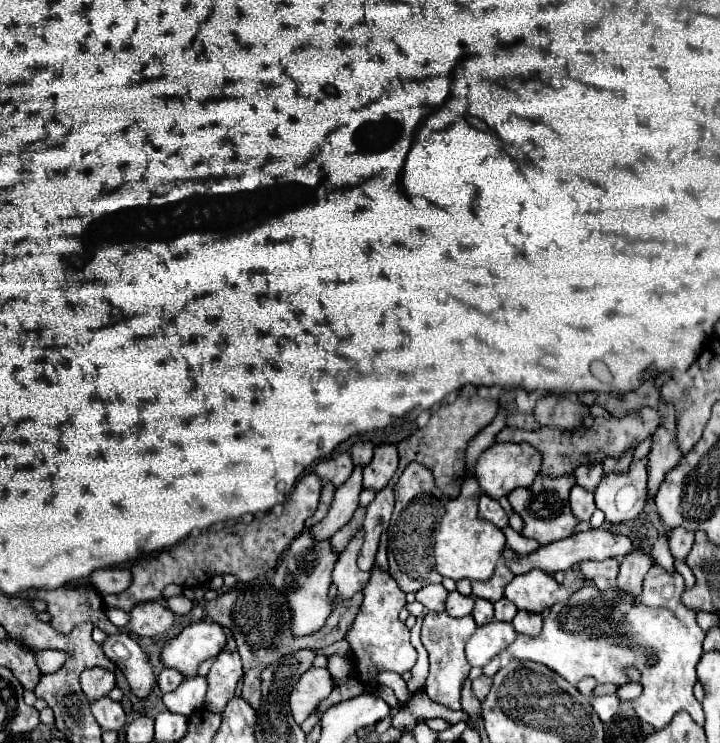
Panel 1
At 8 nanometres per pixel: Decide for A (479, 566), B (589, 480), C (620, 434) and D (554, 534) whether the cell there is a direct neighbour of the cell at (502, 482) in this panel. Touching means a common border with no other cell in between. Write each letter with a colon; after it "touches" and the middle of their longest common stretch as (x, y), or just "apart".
A: touches (478, 483)
B: apart
C: touches (530, 446)
D: touches (523, 486)

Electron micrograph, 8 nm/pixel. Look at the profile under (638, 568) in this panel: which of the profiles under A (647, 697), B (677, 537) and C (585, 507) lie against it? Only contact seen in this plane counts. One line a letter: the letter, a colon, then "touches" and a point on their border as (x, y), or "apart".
A: touches (642, 587)
B: apart
C: apart

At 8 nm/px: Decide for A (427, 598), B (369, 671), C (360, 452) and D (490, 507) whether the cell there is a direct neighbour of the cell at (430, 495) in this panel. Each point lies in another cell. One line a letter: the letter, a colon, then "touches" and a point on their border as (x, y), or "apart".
A: touches (426, 585)
B: touches (396, 583)
C: apart
D: apart

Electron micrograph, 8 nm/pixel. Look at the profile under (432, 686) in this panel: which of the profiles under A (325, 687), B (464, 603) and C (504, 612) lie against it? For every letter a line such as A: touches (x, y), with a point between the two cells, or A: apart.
A: apart
B: touches (455, 616)
C: apart

